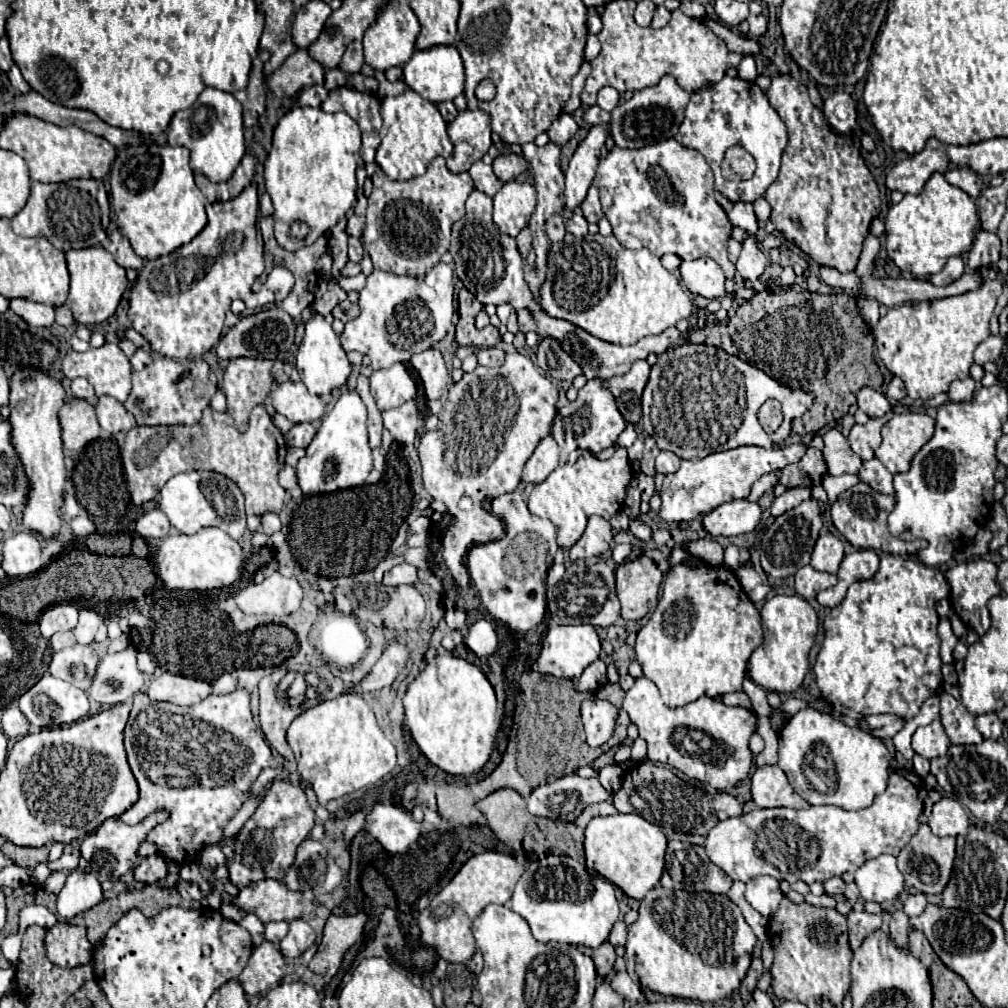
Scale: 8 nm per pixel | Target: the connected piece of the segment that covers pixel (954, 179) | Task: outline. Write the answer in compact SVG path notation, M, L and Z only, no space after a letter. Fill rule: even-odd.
M950 167L950 171L944 177L950 185L960 187L972 199L976 199L982 191L982 179L974 171L970 171L970 167Z

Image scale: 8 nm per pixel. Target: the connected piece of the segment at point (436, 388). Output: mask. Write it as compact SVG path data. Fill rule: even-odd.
M430 347L418 355L412 355L410 363L418 371L424 391L426 391L426 397L430 401L440 399L442 393L454 383L451 374L446 369L442 353L434 347Z

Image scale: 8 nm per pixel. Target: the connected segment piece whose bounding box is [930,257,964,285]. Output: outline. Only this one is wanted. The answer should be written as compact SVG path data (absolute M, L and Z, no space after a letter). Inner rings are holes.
M950 257L946 267L938 275L932 275L930 281L934 285L948 285L948 283L956 281L962 273L964 273L964 261L962 261L962 257Z

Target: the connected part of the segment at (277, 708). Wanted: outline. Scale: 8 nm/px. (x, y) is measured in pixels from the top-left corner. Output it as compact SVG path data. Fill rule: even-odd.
M284 665L260 681L260 727L270 747L276 749L286 761L294 761L292 749L286 743L286 729L298 717L298 711L292 711L276 695L282 673L286 673Z

